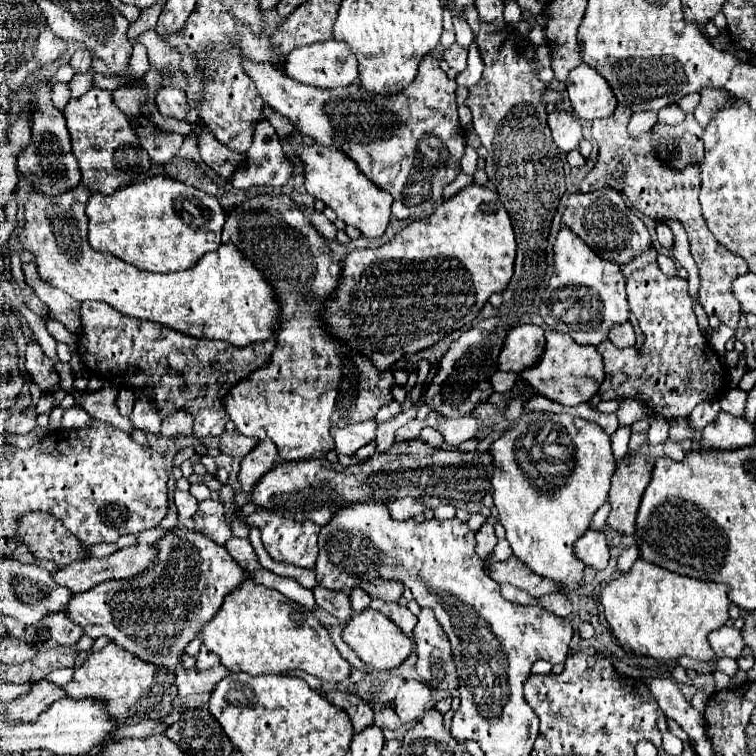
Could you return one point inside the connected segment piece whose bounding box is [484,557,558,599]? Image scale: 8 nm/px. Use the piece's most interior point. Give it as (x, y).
(512, 571)

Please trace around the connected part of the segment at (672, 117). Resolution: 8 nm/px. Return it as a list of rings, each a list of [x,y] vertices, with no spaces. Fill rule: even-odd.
[[[668,105],[664,109],[658,111],[658,121],[660,123],[666,123],[666,125],[676,125],[676,123],[682,123],[684,121],[684,111],[678,107],[678,105]]]

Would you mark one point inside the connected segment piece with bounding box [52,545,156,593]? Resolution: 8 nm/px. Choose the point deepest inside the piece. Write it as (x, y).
(81, 575)

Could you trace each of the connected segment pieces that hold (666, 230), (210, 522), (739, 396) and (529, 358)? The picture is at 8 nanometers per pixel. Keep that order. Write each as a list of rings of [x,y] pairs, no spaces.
[[[658,225],[656,227],[656,237],[658,237],[658,241],[660,241],[660,245],[662,247],[666,247],[666,249],[670,249],[672,247],[672,231],[670,231],[670,227],[666,227],[666,225]]]
[[[204,499],[198,505],[198,513],[194,515],[194,529],[210,537],[212,541],[224,545],[232,537],[230,523],[226,521],[224,505],[218,499]]]
[[[726,389],[720,399],[718,399],[722,411],[728,411],[732,415],[742,415],[744,411],[744,403],[746,403],[746,391],[742,389]]]
[[[516,325],[508,331],[498,355],[500,371],[520,373],[528,369],[544,349],[544,329],[538,325]]]

